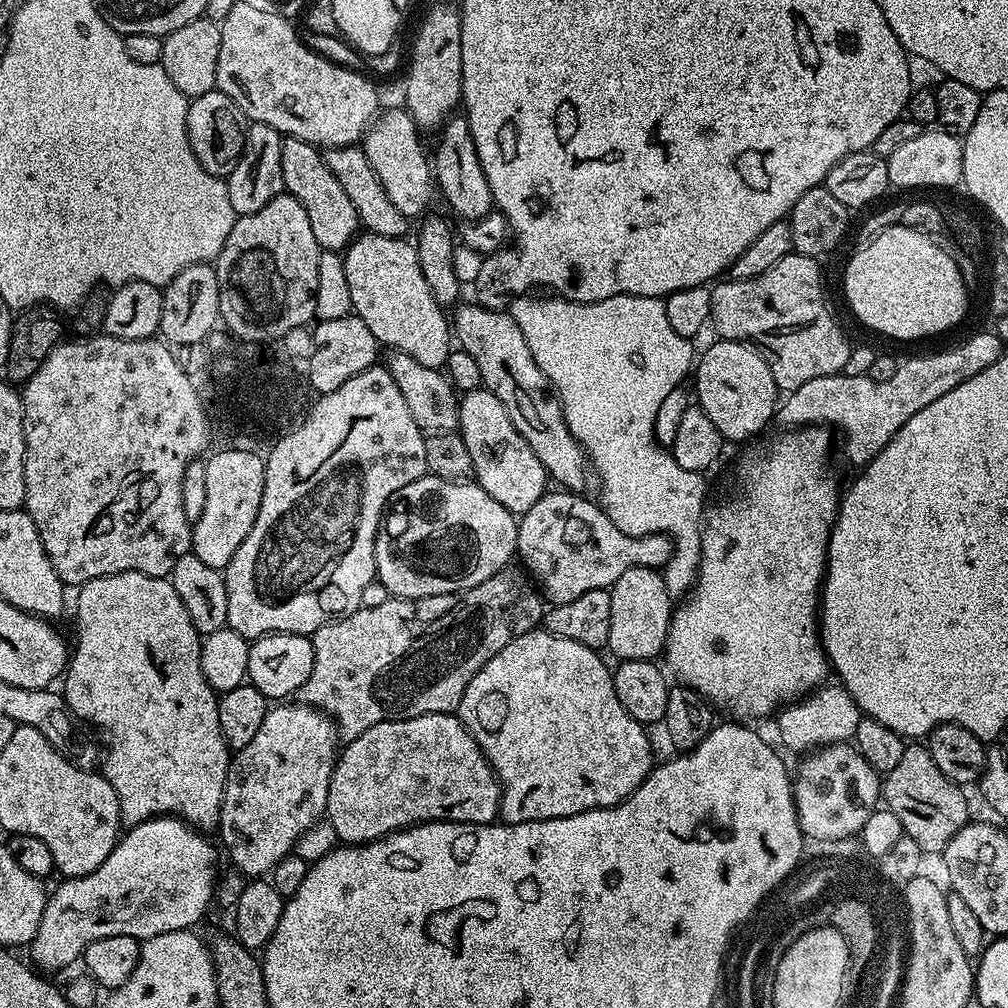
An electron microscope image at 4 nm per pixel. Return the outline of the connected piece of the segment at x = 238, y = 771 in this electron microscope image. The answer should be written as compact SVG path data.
M280 702L275 706L269 707L268 713L262 721L262 726L258 729L258 734L254 735L254 738L252 738L250 742L247 742L244 748L239 749L239 751L231 757L228 765L226 786L222 794L218 833L220 832L220 840L224 843L224 848L228 851L229 858L236 863L238 871L245 872L245 877L260 878L265 874L271 873L272 867L274 867L283 856L289 855L289 853L295 849L296 839L302 834L306 834L306 830L310 830L310 826L314 826L322 819L326 812L326 794L330 790L330 778L332 777L332 768L336 764L337 755L338 733L336 725L333 724L332 718L328 713L320 712L316 708L309 708L308 705L299 702Z

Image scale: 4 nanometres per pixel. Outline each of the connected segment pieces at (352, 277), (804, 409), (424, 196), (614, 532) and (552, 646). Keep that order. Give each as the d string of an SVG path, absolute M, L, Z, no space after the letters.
M364 230L342 255L355 315L370 326L377 345L389 344L389 349L410 354L422 366L443 369L450 351L450 320L434 294L430 294L426 278L422 278L415 243L408 238L386 238Z
M988 330L988 332L976 332L969 340L964 340L961 344L956 344L953 348L948 348L945 352L932 352L929 356L912 356L909 360L906 358L900 360L898 370L894 370L894 375L886 382L874 382L868 376L846 376L837 374L835 376L823 376L822 378L810 378L810 382L805 382L803 386L798 386L798 390L787 393L783 397L782 403L778 408L778 420L784 423L789 429L795 430L808 426L833 426L837 424L838 427L844 431L844 456L852 464L863 466L869 464L872 459L882 451L884 447L894 438L894 434L898 434L898 430L902 430L902 426L906 422L910 422L910 418L914 418L914 414L918 414L918 410L926 410L926 406L930 406L930 402L938 402L938 398L942 398L942 394L950 394L950 390L954 390L954 386L962 386L962 382L966 382L966 378L974 378L974 374L982 374L982 370L986 370L986 366L990 366L994 362L998 362L1001 352L1005 351L1005 341L1001 340L996 335L995 331Z
M397 106L393 112L386 112L364 133L364 153L370 166L374 166L374 174L378 174L378 182L382 182L386 195L394 201L394 206L398 206L398 210L409 218L423 217L431 209L428 207L432 204L432 192L434 196L434 173L429 153L424 153L424 144L420 141L421 129L417 128L411 114L403 107Z
M567 490L545 491L542 498L538 498L538 502L534 502L534 506L530 506L530 510L526 510L519 517L516 526L516 551L519 559L524 559L523 567L530 573L531 579L542 589L543 595L547 597L553 605L565 604L566 602L574 602L574 598L578 598L582 594L586 594L586 590L598 590L599 588L611 589L614 582L618 582L618 578L622 574L626 574L628 568L655 568L663 569L664 564L672 556L672 540L665 536L663 532L658 534L650 534L649 536L627 536L622 534L622 530L618 530L618 526L614 526L614 522L610 522L608 515L604 513L599 503L587 500L587 495L569 492Z
M533 630L514 638L466 686L466 694L462 694L462 702L458 709L460 721L466 726L466 730L478 742L478 746L488 759L488 765L495 772L497 780L500 781L500 815L499 819L505 824L521 824L522 822L534 822L535 820L553 820L559 816L573 816L582 814L586 810L595 808L613 808L620 804L642 782L652 773L654 759L652 760L652 744L648 741L645 725L636 721L635 718L623 708L615 693L613 673L610 668L604 665L604 660L600 657L601 653L594 648L587 648L578 642L570 642L570 638L555 636L553 632L547 630Z

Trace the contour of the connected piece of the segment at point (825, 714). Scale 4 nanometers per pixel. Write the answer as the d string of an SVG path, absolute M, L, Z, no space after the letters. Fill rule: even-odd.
M839 682L825 683L815 692L779 709L775 717L780 740L792 752L807 753L826 744L842 744L853 739L862 717L854 697Z

